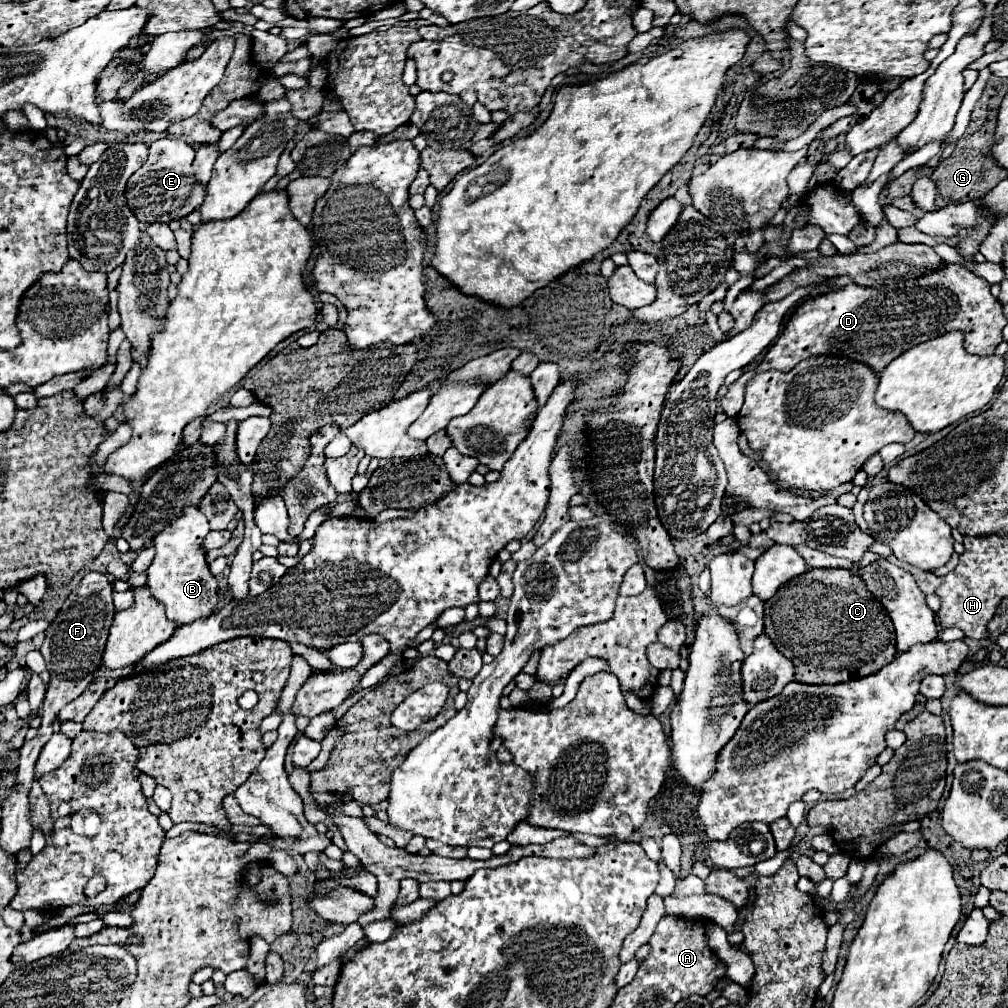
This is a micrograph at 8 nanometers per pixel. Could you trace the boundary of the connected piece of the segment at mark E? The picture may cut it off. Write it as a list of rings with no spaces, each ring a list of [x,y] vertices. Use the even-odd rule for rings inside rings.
[[[160,138],[152,142],[148,160],[128,178],[126,184],[126,202],[142,224],[180,220],[202,204],[204,188],[194,180],[192,160],[194,148],[184,140]]]

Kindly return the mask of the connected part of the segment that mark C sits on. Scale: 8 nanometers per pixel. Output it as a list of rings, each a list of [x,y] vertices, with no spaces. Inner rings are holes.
[[[810,568],[792,578],[766,602],[764,620],[774,646],[794,662],[798,682],[838,684],[870,676],[896,656],[890,616],[850,570]]]

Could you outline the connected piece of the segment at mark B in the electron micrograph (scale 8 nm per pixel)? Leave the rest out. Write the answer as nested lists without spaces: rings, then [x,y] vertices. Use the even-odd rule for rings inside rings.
[[[186,508],[186,512],[174,524],[166,526],[166,530],[162,530],[154,538],[156,556],[146,570],[146,586],[150,588],[152,596],[164,606],[166,618],[178,626],[208,618],[210,614],[214,614],[214,608],[220,600],[218,580],[208,570],[206,552],[202,548],[208,532],[210,528],[206,516],[202,516],[202,512],[198,512],[196,508]]]

